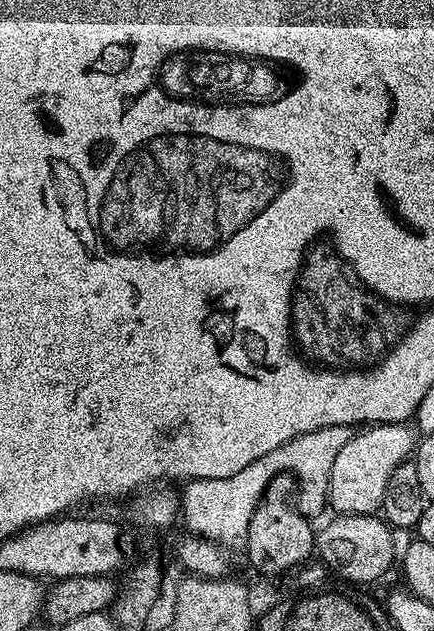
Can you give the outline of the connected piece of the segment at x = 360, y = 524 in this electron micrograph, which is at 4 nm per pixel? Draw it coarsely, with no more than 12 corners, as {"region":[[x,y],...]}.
{"region":[[368,513],[334,516],[315,553],[349,581],[394,568],[394,530]]}

